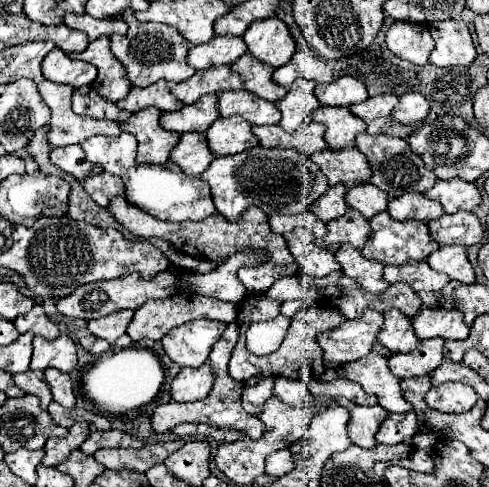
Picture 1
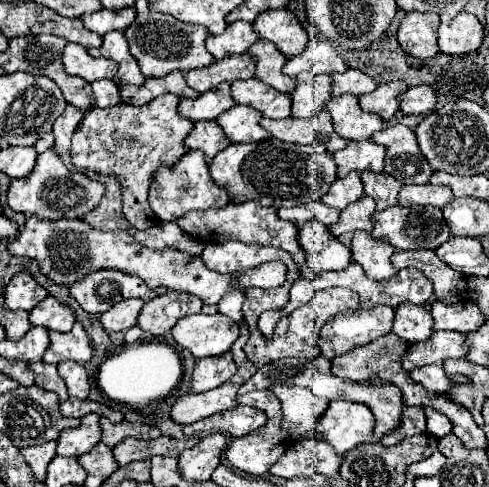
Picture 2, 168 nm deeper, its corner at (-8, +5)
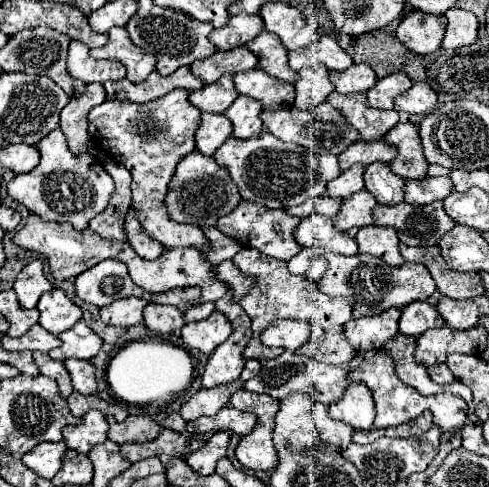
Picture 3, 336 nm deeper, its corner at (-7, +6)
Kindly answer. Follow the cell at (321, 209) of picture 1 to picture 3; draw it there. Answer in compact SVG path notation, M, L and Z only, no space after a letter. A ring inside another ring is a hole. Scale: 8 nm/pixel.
M353 165L353 167L349 167L349 169L343 171L337 179L333 179L333 181L327 183L327 195L347 199L347 197L351 197L353 193L361 191L361 189L365 187L365 185L363 185L363 173L365 173L365 167L363 167L363 165Z

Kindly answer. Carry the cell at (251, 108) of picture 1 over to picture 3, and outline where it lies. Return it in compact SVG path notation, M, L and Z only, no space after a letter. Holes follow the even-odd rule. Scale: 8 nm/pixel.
M261 67L243 71L243 73L235 73L233 79L235 79L237 91L259 99L263 103L263 109L275 111L275 109L285 109L293 105L295 87L287 81L271 77Z

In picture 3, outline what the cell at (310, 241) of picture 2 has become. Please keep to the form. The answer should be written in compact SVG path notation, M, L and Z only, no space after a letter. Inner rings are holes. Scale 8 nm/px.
M311 213L295 229L295 241L301 247L325 247L341 255L355 255L357 243L347 233L335 229L333 221L321 213Z

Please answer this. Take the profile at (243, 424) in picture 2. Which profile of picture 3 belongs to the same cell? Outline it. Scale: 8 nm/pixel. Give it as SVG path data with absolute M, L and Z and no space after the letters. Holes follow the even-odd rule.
M223 407L217 415L213 417L201 417L195 421L187 423L187 431L191 435L199 433L215 433L215 431L231 431L237 435L249 435L257 423L257 417L253 413L237 411L233 407Z

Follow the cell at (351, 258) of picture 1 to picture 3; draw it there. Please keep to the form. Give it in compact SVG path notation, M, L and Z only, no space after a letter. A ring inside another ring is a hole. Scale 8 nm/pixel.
M379 225L361 227L355 239L359 243L359 253L383 257L389 265L395 267L405 263L403 255L399 253L399 239L395 227L379 227Z

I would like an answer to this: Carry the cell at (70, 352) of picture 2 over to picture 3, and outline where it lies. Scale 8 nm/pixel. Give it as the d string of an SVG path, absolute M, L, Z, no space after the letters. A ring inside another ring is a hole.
M83 319L77 321L75 327L63 331L59 335L59 339L63 341L63 345L49 353L49 357L57 359L57 361L67 361L71 357L75 357L75 359L91 359L91 357L95 357L99 353L101 345L103 345L101 337L91 327L87 327Z

